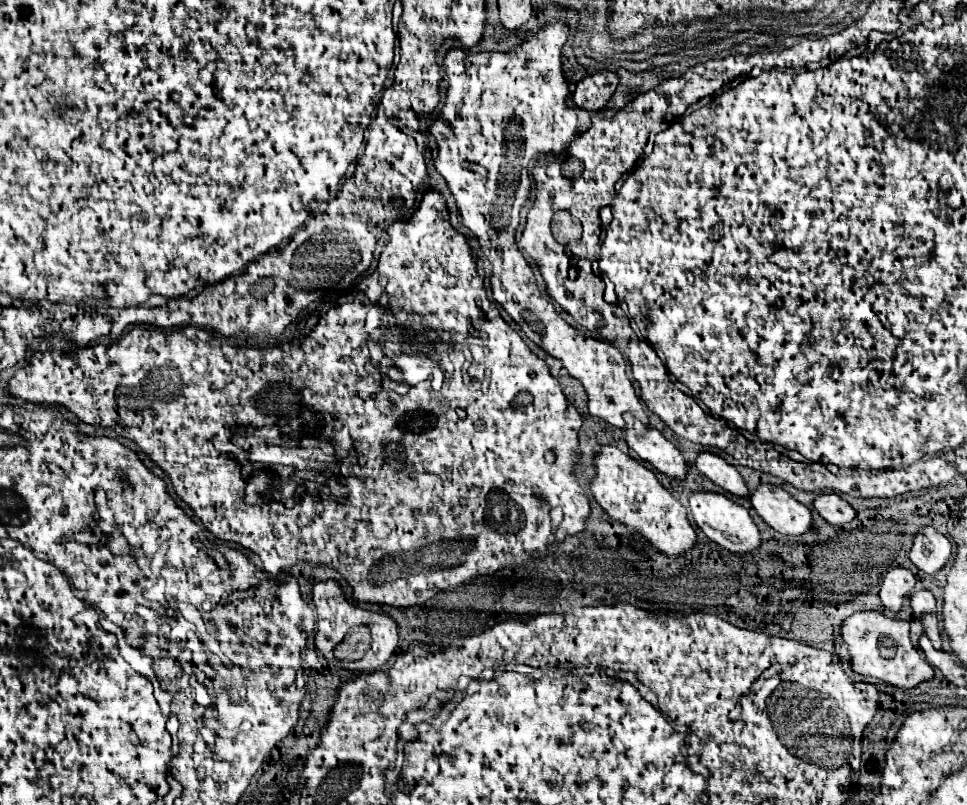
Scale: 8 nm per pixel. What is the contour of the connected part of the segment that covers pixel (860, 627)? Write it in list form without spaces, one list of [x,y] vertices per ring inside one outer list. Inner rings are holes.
[[[876,610],[854,612],[842,622],[840,634],[850,652],[850,666],[858,674],[874,676],[880,682],[900,688],[914,688],[934,676],[930,662],[918,652],[918,648],[914,648],[910,640],[910,626],[904,620],[892,620]]]

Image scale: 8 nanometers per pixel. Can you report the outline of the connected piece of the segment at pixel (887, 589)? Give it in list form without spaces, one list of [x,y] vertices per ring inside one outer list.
[[[892,568],[880,586],[880,600],[884,604],[884,608],[896,612],[902,606],[902,600],[912,592],[916,584],[914,574],[908,568]]]

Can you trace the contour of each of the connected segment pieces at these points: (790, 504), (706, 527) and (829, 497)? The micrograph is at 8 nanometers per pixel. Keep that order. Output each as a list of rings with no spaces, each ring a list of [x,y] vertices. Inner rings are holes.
[[[760,484],[750,494],[750,502],[758,516],[762,516],[780,534],[800,536],[812,526],[810,510],[780,486]]]
[[[692,492],[688,496],[688,504],[692,510],[692,518],[696,526],[718,546],[730,552],[750,552],[760,546],[760,532],[752,522],[748,510],[720,492]]]
[[[828,492],[828,494],[820,494],[816,500],[814,500],[814,510],[828,522],[828,524],[836,524],[836,526],[842,526],[842,524],[848,524],[850,520],[856,518],[856,512],[854,508],[842,500],[838,494],[834,492]]]

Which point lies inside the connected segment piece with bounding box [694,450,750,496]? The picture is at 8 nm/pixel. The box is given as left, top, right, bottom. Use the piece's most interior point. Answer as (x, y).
(723, 474)

